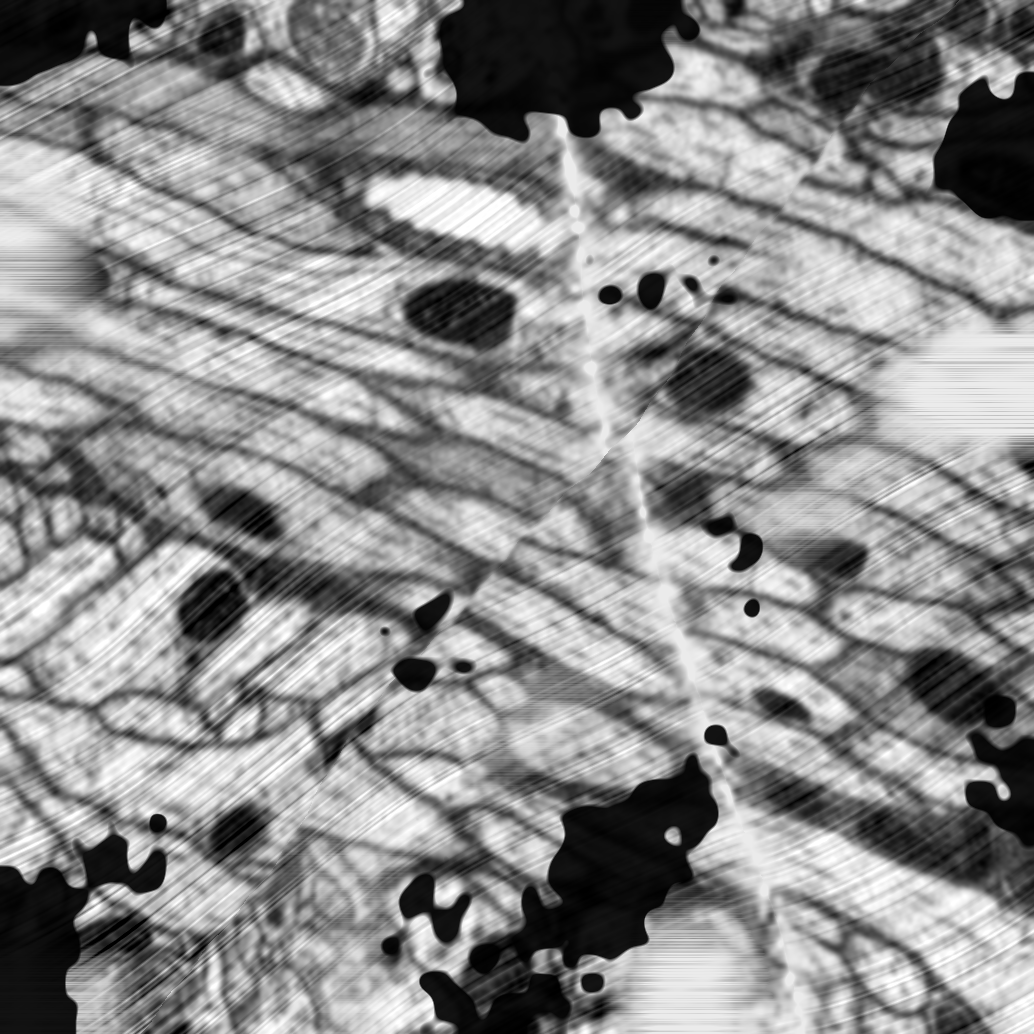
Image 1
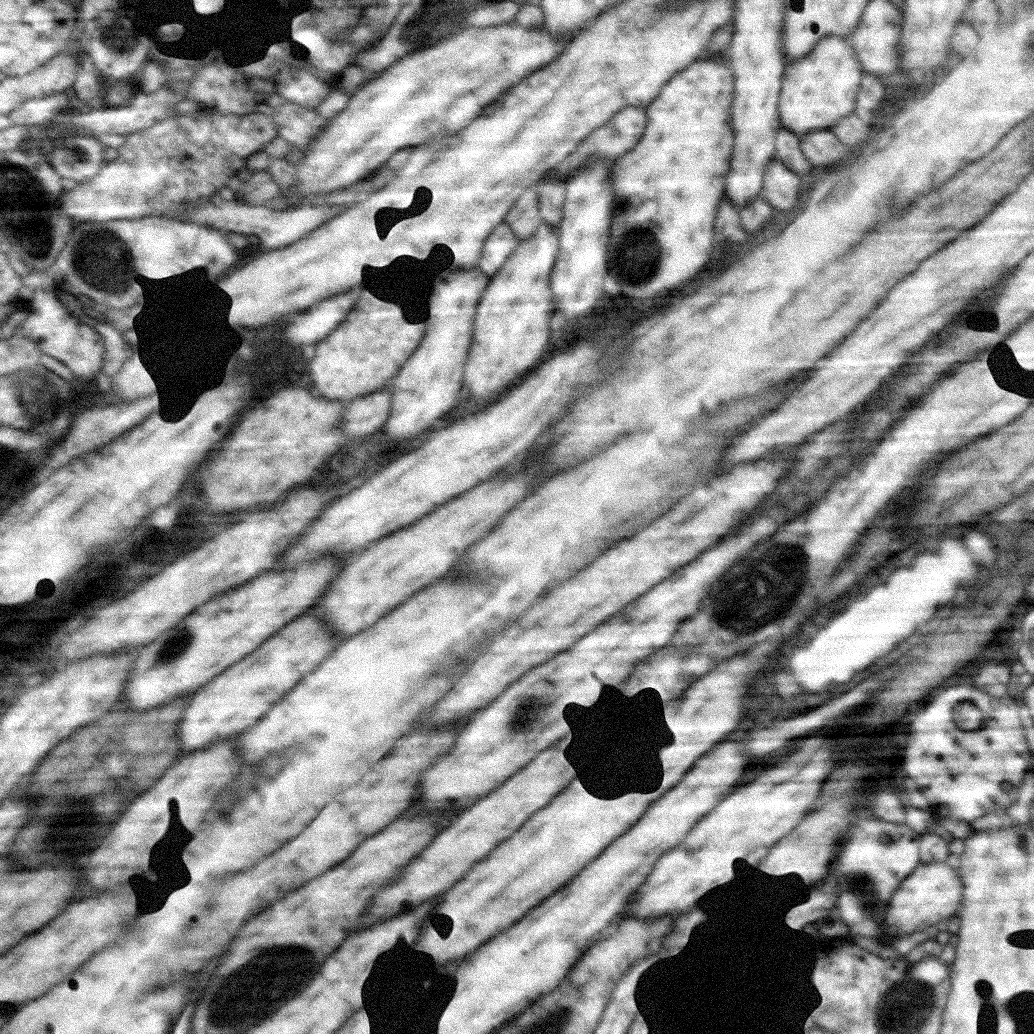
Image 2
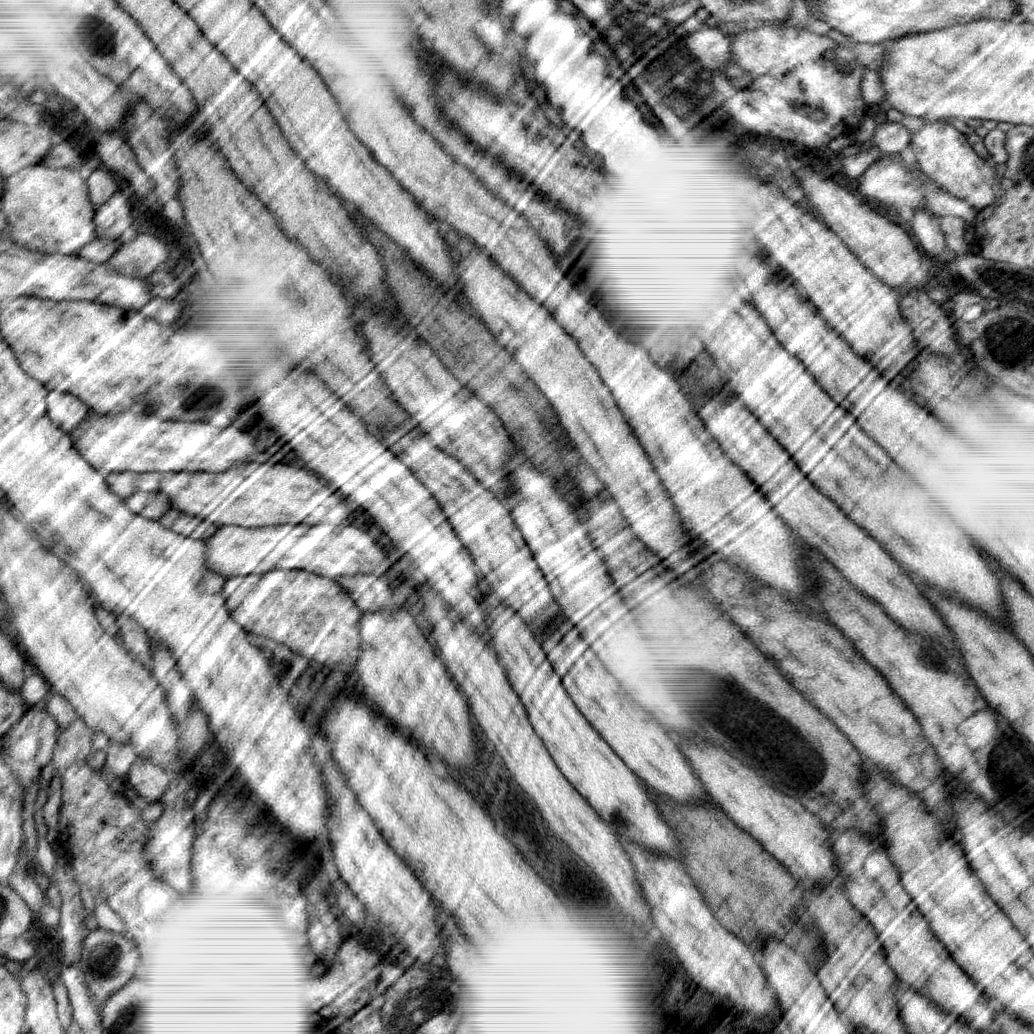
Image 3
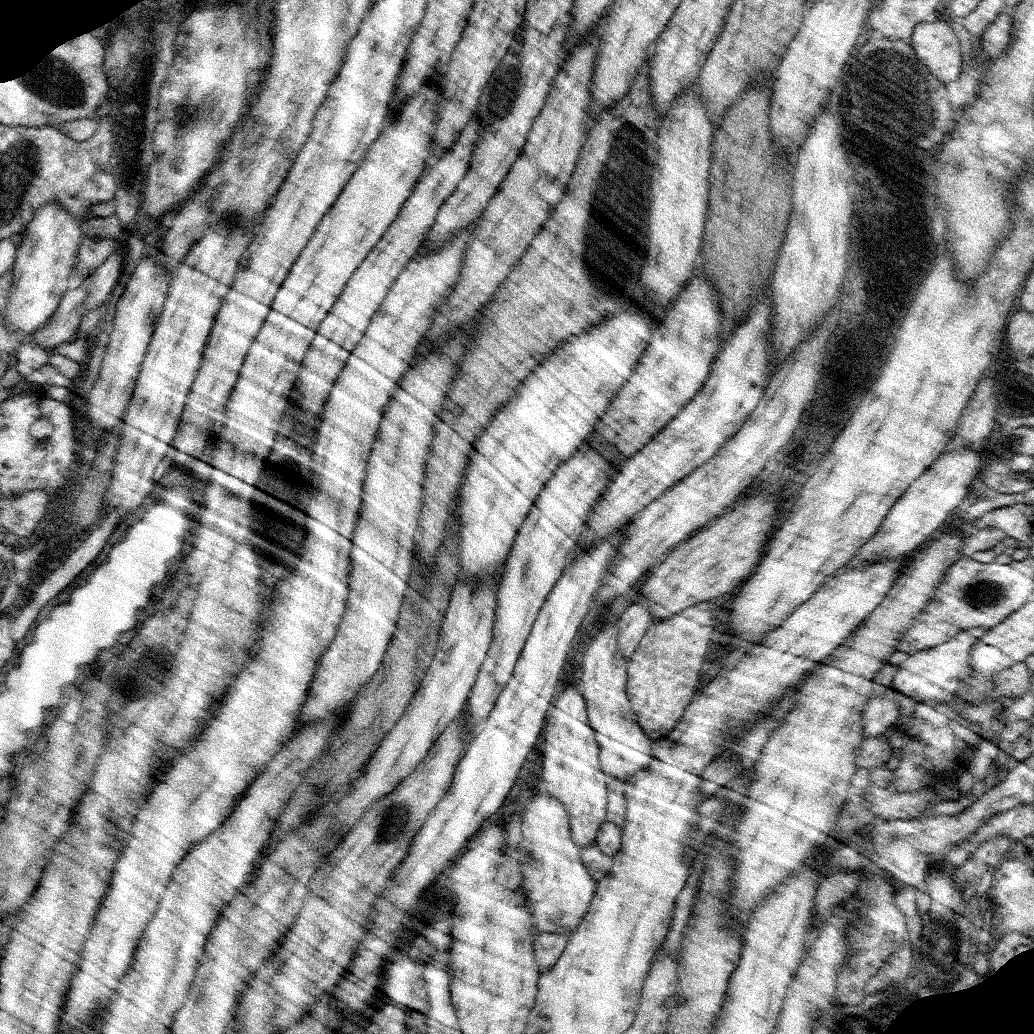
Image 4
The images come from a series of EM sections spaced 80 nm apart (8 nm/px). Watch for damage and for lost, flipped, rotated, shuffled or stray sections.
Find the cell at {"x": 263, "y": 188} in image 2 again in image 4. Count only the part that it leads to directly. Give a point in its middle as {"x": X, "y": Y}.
{"x": 880, "y": 713}

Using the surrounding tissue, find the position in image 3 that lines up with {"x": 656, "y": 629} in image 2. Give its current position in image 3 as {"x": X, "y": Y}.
{"x": 658, "y": 393}

